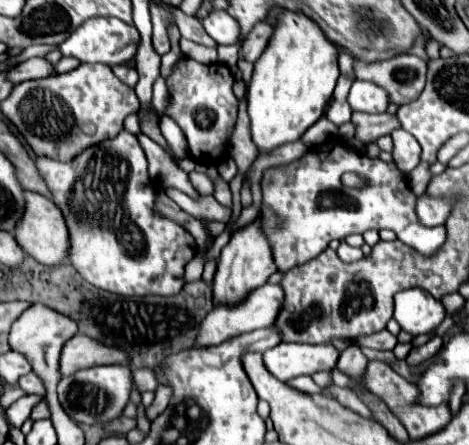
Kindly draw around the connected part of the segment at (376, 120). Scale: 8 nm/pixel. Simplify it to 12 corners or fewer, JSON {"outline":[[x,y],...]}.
{"outline":[[354,111],[356,149],[400,129],[390,113]]}

